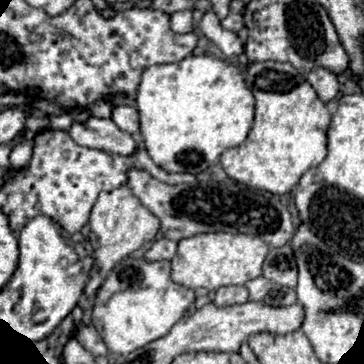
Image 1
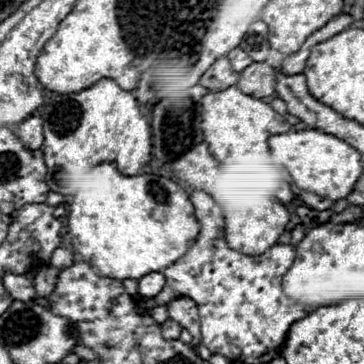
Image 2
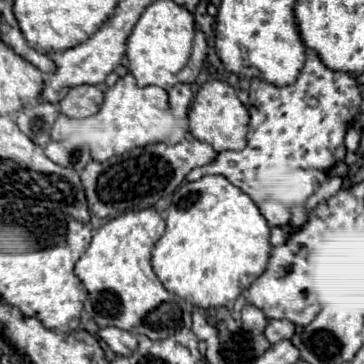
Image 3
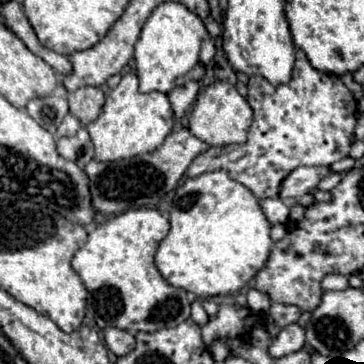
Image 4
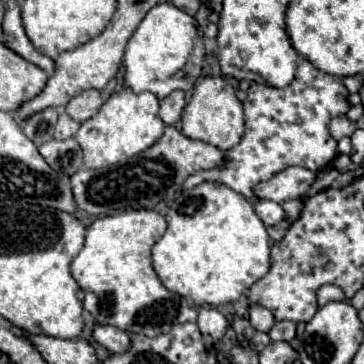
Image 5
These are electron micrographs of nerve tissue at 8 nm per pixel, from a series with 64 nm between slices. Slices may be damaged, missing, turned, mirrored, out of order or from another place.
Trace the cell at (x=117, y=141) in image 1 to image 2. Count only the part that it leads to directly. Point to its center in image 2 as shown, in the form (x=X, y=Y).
(x=183, y=311)

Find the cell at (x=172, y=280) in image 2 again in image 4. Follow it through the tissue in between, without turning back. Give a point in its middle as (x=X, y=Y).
(x=310, y=124)

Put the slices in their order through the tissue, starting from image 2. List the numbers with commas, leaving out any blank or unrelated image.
2, 4, 3, 5, 1

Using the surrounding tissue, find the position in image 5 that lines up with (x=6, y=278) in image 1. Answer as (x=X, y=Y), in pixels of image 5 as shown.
(x=286, y=16)

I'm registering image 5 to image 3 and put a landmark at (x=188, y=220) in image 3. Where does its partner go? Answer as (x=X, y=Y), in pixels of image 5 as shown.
(x=192, y=224)

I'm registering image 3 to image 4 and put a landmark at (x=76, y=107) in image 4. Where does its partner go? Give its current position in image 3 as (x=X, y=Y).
(x=69, y=109)

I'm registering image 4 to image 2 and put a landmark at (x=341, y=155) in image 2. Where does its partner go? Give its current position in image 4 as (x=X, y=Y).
(x=164, y=20)

